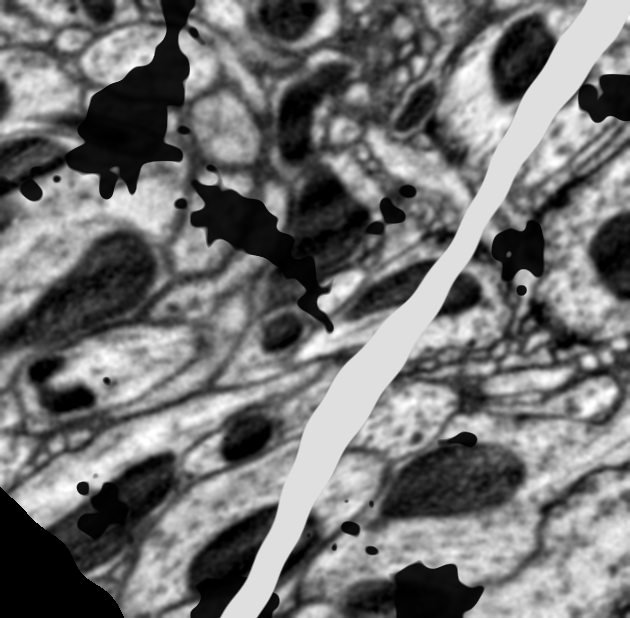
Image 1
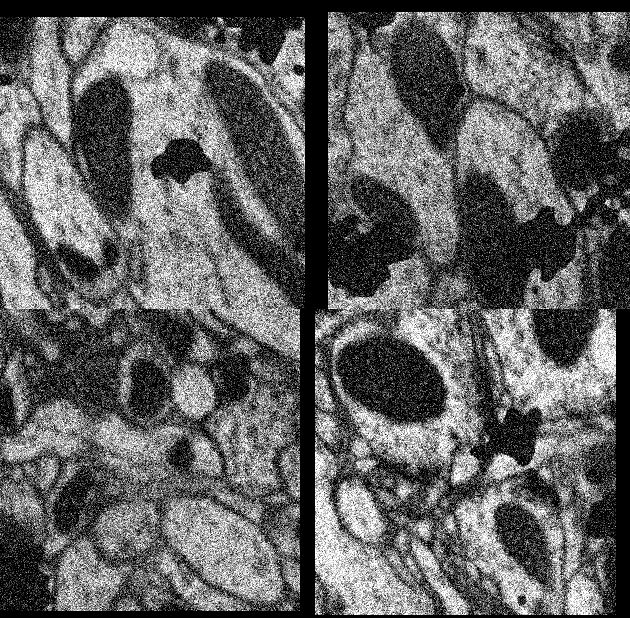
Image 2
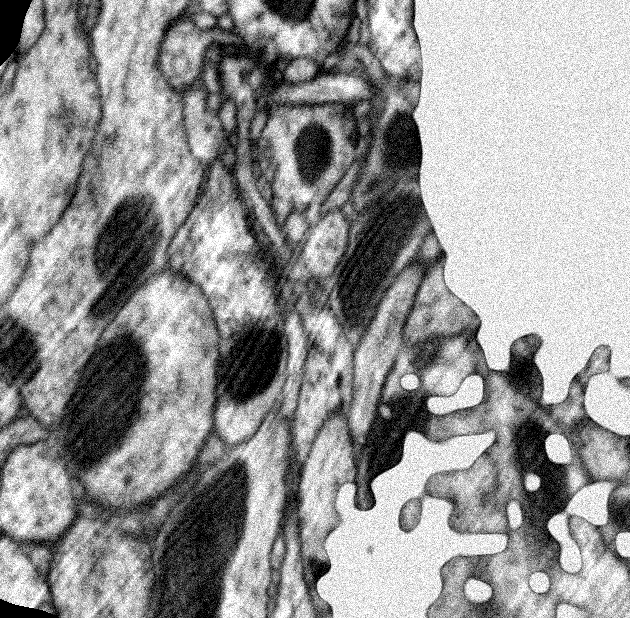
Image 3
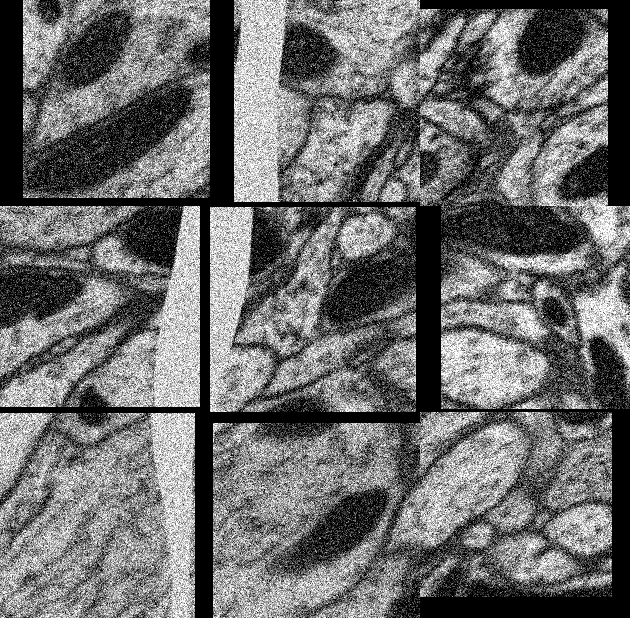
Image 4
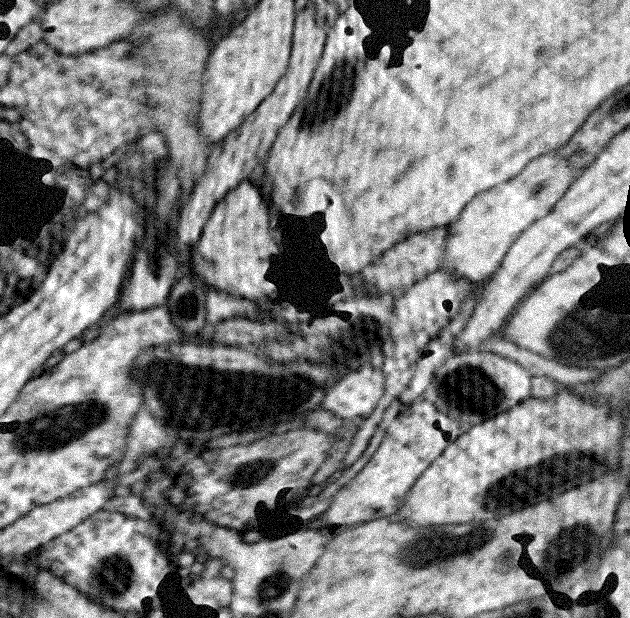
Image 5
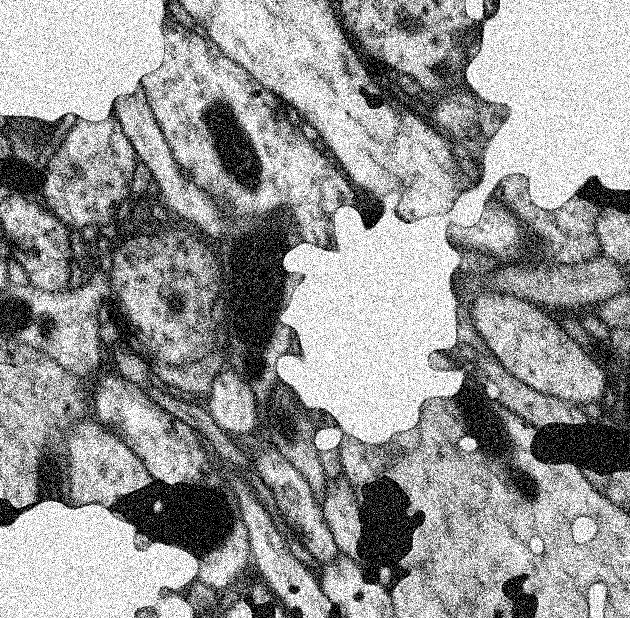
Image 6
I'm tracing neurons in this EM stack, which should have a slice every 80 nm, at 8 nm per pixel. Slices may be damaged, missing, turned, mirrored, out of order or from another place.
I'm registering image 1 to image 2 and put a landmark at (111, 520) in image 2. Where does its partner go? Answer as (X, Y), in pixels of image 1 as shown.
(242, 125)

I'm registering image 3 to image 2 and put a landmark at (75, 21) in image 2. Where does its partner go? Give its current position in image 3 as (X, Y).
(428, 314)

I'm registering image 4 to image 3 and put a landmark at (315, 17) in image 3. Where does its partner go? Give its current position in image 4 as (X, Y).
(543, 83)

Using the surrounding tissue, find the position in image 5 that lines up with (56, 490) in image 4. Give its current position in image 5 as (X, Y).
(580, 119)

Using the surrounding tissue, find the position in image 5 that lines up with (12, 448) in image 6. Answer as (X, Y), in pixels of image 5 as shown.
(426, 589)

